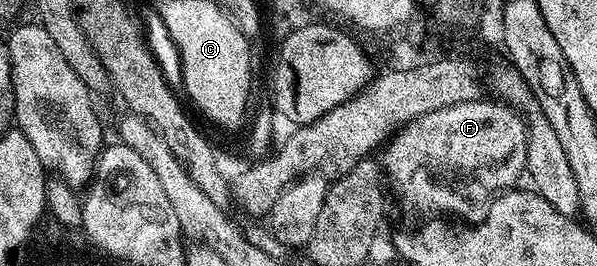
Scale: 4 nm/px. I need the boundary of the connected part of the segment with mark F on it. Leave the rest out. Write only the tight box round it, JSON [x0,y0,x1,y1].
[382,99,529,223]

